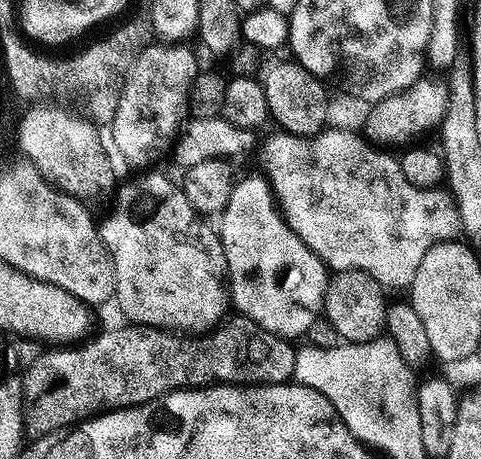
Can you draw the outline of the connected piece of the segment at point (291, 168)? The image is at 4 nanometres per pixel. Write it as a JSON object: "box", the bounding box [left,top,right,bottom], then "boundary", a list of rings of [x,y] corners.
{"box":[262,126,460,290],"boundary":[[[328,126],[310,138],[278,135],[267,140],[270,148],[263,152],[262,175],[271,181],[271,191],[275,193],[283,219],[332,273],[356,268],[369,274],[384,289],[407,290],[417,274],[417,266],[421,266],[431,247],[460,235],[459,211],[450,191],[439,186],[413,186],[405,178],[400,161],[387,153],[390,151],[368,142],[360,133],[359,137],[355,132]]]}

